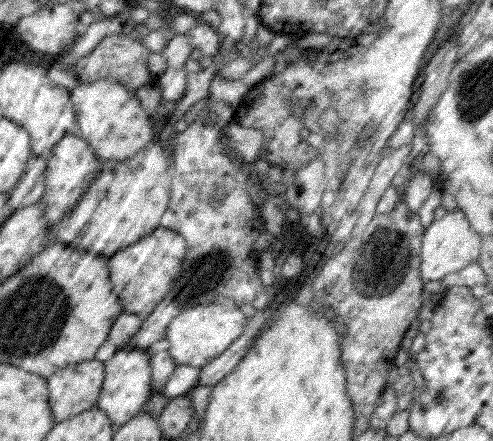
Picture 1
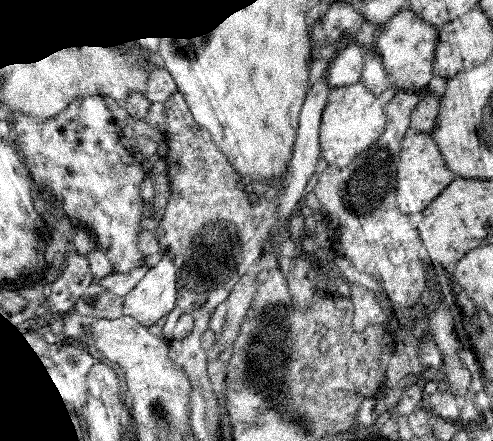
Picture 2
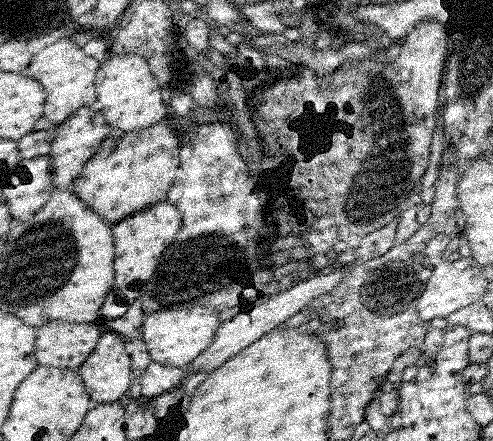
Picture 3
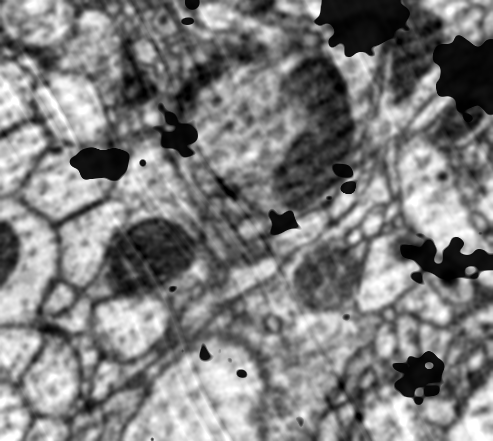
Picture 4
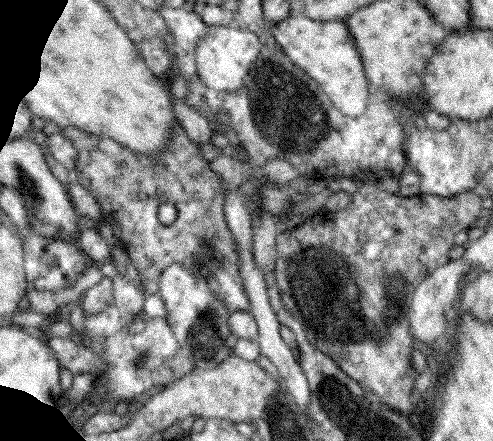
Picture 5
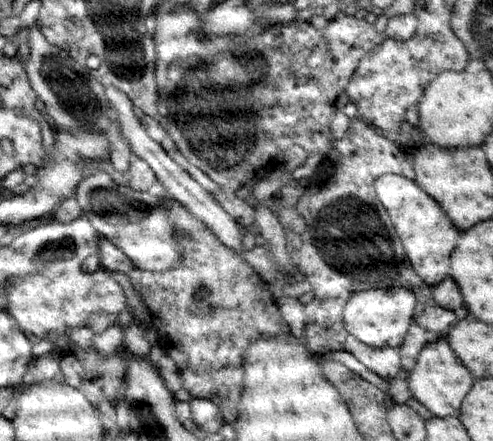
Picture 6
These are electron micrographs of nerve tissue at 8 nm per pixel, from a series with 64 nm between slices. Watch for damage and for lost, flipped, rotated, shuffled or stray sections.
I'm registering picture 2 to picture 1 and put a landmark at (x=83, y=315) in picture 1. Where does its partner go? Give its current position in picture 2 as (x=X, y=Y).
(x=464, y=125)

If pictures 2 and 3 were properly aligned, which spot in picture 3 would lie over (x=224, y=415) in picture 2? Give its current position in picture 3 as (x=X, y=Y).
(x=433, y=141)

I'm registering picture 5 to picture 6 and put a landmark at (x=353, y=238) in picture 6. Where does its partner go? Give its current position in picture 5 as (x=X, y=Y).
(x=286, y=112)

